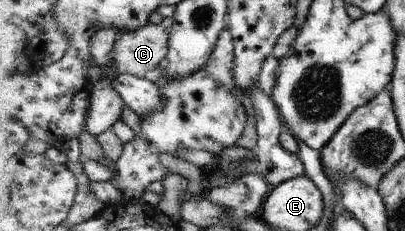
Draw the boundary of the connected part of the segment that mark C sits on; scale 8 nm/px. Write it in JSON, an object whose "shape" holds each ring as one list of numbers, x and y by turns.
{"shape":[[149,24,141,31,125,31,120,34,117,42,116,61,112,63,111,69,114,72,136,75,137,77,152,77,167,62,170,54,170,28,165,25]]}

